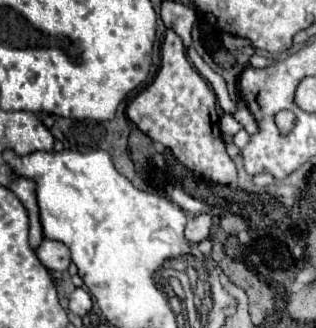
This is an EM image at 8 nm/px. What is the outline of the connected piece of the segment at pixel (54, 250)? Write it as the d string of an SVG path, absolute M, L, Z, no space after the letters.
M45 239L45 241L39 245L39 249L37 249L37 257L39 257L39 261L41 261L47 269L59 271L59 273L67 271L69 263L71 263L71 251L69 251L69 247L63 245L61 241L49 241L49 239Z

